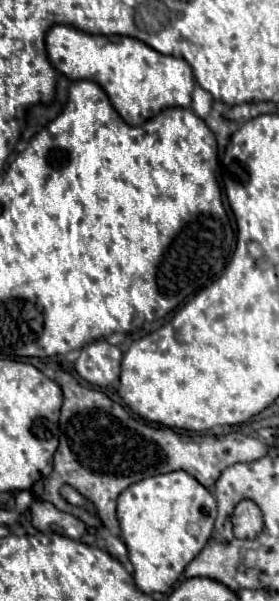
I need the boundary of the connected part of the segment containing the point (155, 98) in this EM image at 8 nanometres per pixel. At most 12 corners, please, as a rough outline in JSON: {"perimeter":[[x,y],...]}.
{"perimeter":[[53,25],[51,65],[129,125],[189,107],[193,71],[125,35]]}

